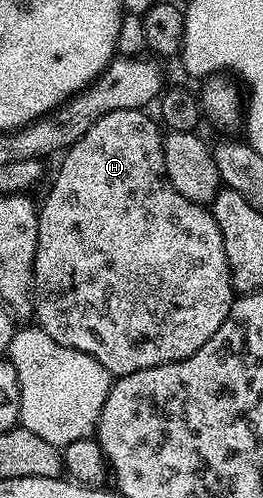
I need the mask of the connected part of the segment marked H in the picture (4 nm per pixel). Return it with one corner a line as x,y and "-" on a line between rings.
126,109
125,111
109,111
77,143
62,154
63,162
55,173
55,182
47,193
43,205
38,206
39,234
37,235
37,251
35,252
35,271
33,274
33,317
40,329
49,335
49,339
57,339
61,347
73,347
77,351
85,351
85,355
93,355
101,367
105,367
116,378
133,375
133,371
141,371
145,367
161,367
165,363
184,361
193,351
197,351
225,323
231,305
235,302
237,290
231,284
231,268
225,255
225,239
221,239
221,227
217,227
217,219
213,219
210,208
198,201
185,199
172,187
165,171
163,158
164,134
159,133
161,125
143,109

